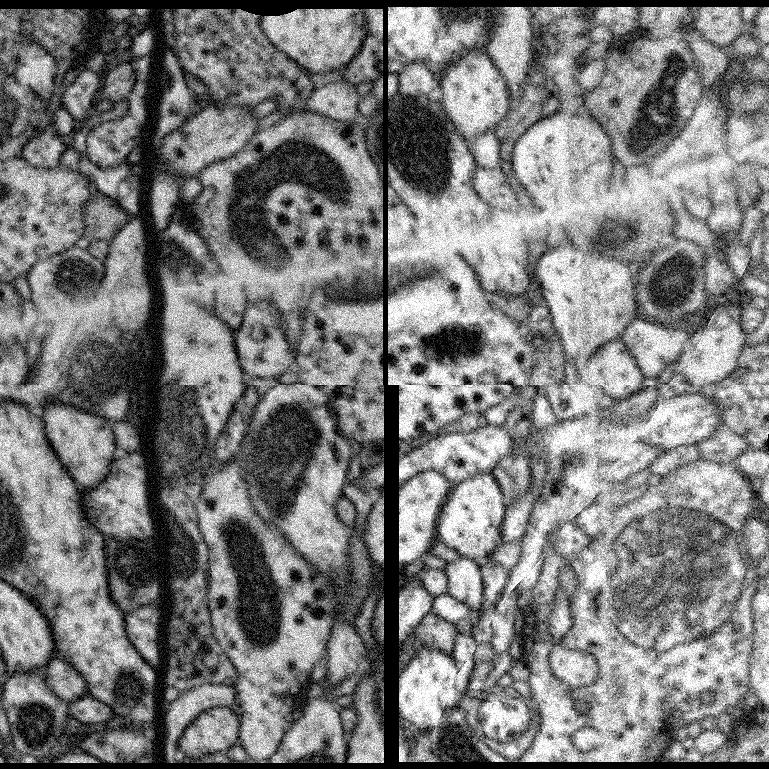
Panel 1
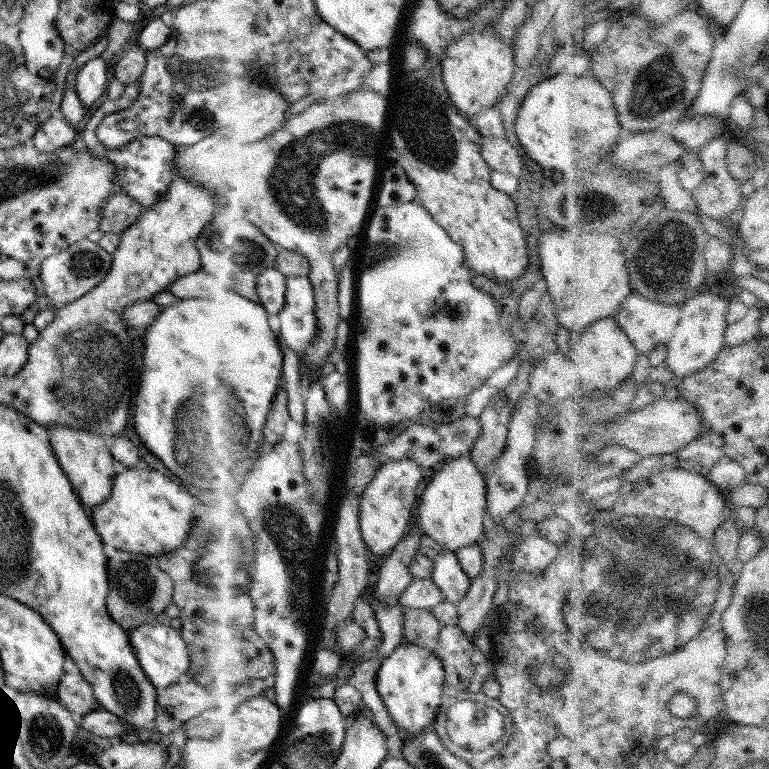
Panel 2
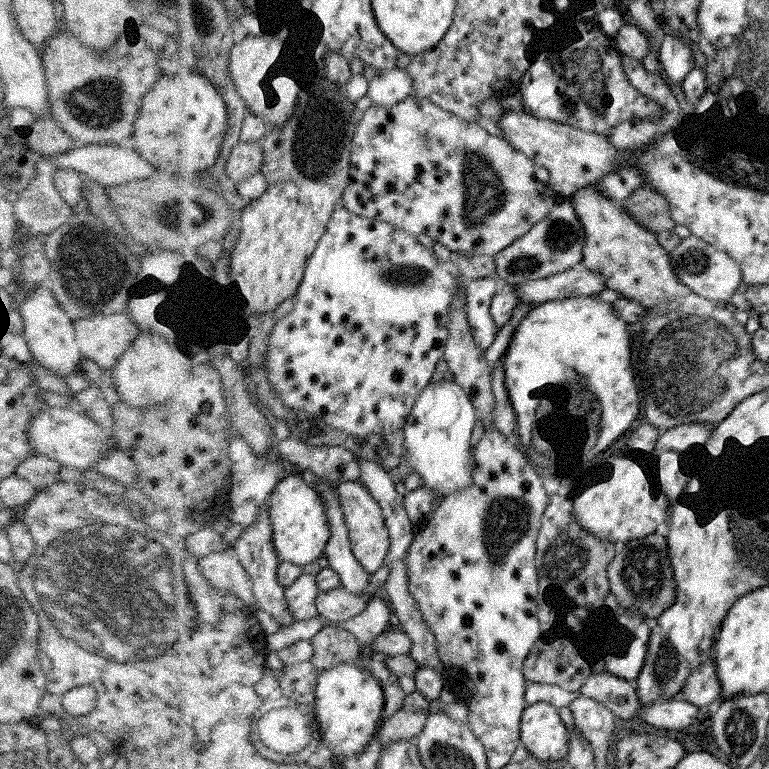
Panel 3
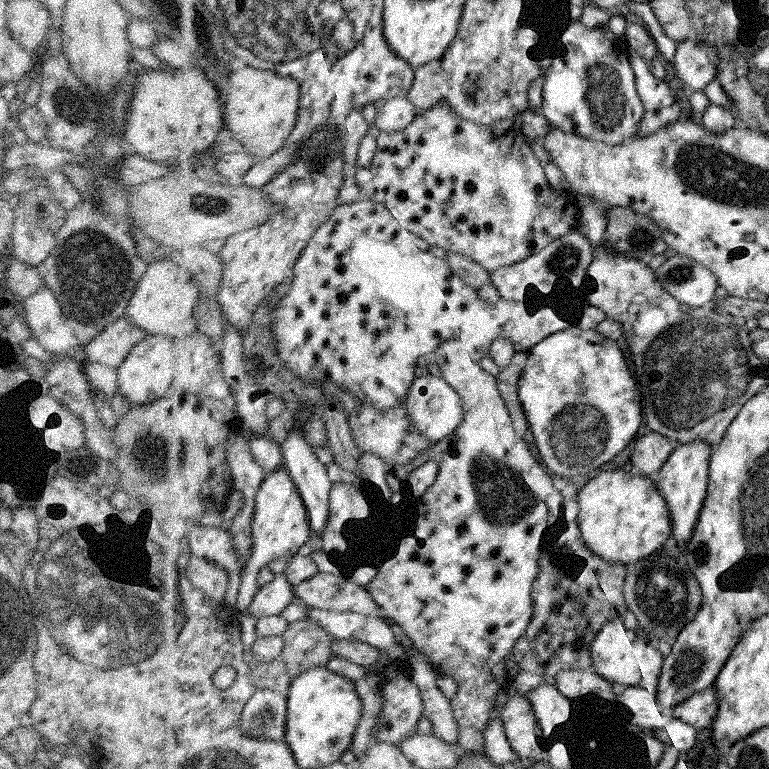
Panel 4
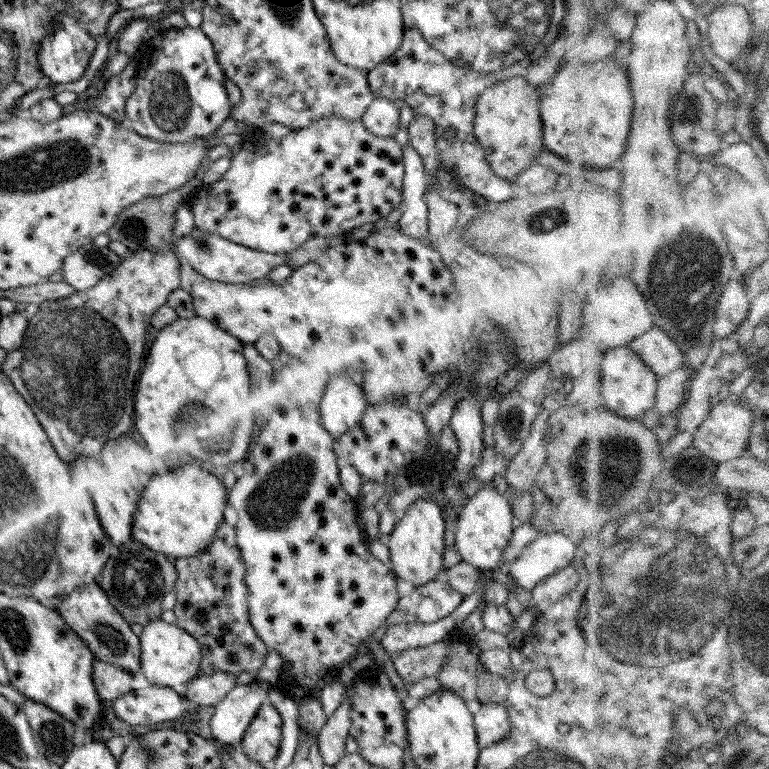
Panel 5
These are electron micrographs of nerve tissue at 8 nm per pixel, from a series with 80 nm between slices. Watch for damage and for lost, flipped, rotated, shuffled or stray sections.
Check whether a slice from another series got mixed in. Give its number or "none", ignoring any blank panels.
none

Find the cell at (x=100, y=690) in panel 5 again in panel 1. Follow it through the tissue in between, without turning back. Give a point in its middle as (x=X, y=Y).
(x=68, y=683)

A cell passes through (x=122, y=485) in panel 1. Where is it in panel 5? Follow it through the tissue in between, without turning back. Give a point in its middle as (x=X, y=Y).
(x=179, y=515)

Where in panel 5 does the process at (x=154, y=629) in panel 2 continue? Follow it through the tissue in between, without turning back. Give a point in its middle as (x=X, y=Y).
(x=170, y=658)

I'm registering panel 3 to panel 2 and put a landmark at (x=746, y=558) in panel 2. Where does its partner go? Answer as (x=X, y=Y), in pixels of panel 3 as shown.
(x=5, y=565)

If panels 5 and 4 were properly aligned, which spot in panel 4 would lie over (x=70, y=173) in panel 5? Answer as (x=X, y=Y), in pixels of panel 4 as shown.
(x=694, y=185)

